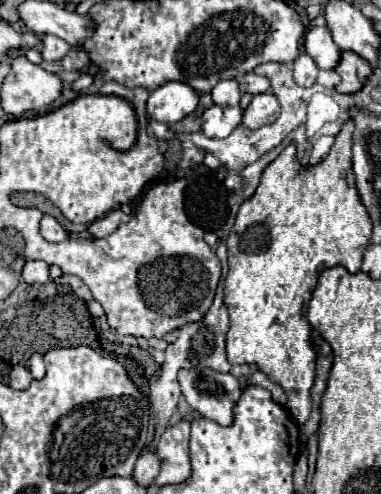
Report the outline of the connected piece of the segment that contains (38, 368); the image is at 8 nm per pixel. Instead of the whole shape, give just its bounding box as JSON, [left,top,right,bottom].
[29,354,45,380]

